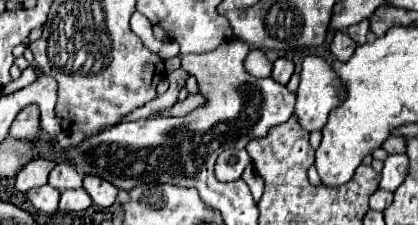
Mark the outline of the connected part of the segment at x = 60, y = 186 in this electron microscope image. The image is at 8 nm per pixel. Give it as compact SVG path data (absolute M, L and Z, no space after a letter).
M60 162L54 166L54 170L50 172L48 184L54 186L56 190L64 192L68 188L80 188L82 186L82 176L76 172L76 168L68 162Z

